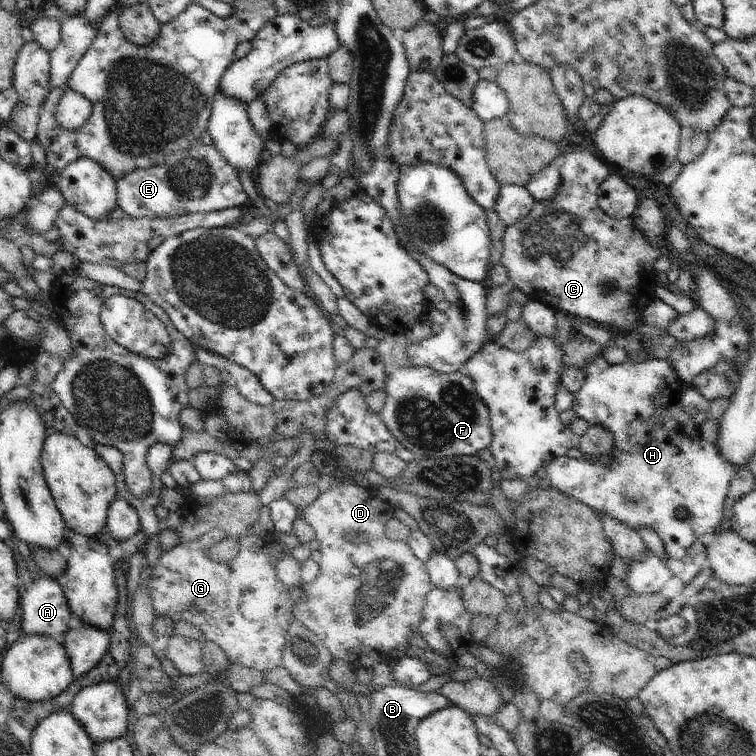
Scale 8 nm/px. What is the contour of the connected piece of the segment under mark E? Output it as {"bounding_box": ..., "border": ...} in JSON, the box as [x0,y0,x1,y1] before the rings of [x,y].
{"bounding_box":[117,140,247,219],"border":[[[197,140],[192,148],[170,154],[165,162],[148,169],[135,169],[117,181],[117,207],[133,218],[166,219],[189,213],[210,213],[246,204],[247,195],[236,171],[214,145],[204,146]]]}

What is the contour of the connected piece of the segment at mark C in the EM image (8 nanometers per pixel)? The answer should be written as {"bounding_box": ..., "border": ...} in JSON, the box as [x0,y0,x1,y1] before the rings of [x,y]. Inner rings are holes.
{"bounding_box":[500,150,661,333],"border":[[[574,150],[559,161],[562,185],[551,202],[535,202],[529,216],[507,226],[504,234],[504,252],[500,264],[508,269],[510,281],[530,302],[546,304],[555,312],[564,311],[598,325],[608,325],[628,333],[641,323],[641,317],[655,298],[658,288],[655,262],[661,250],[647,240],[647,236],[635,227],[632,217],[614,219],[607,216],[597,204],[600,184],[610,174],[608,164],[592,150]]]}

